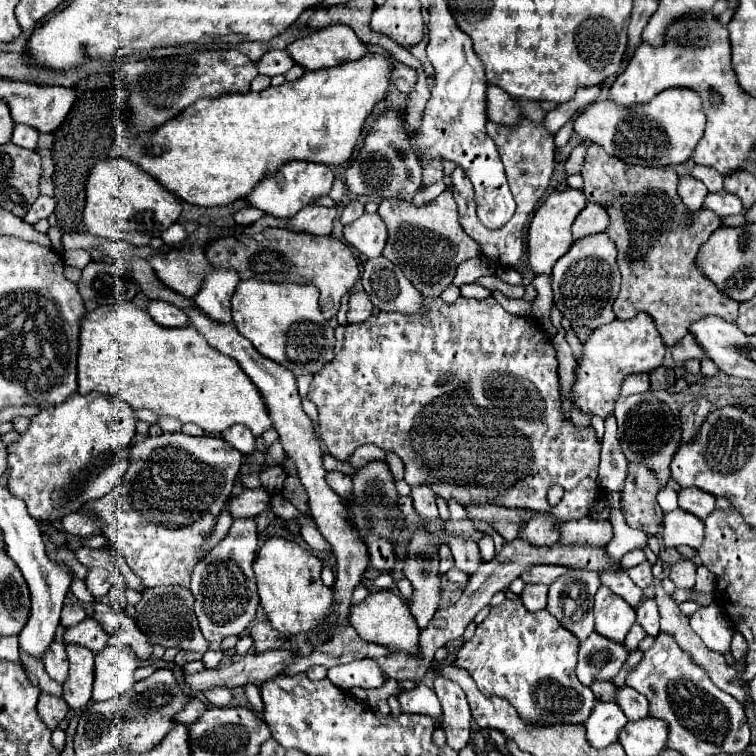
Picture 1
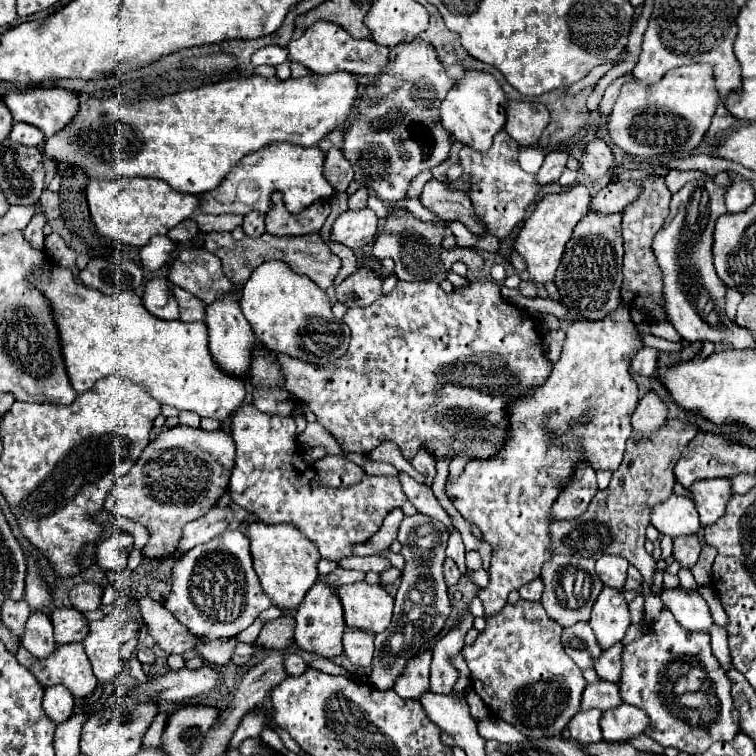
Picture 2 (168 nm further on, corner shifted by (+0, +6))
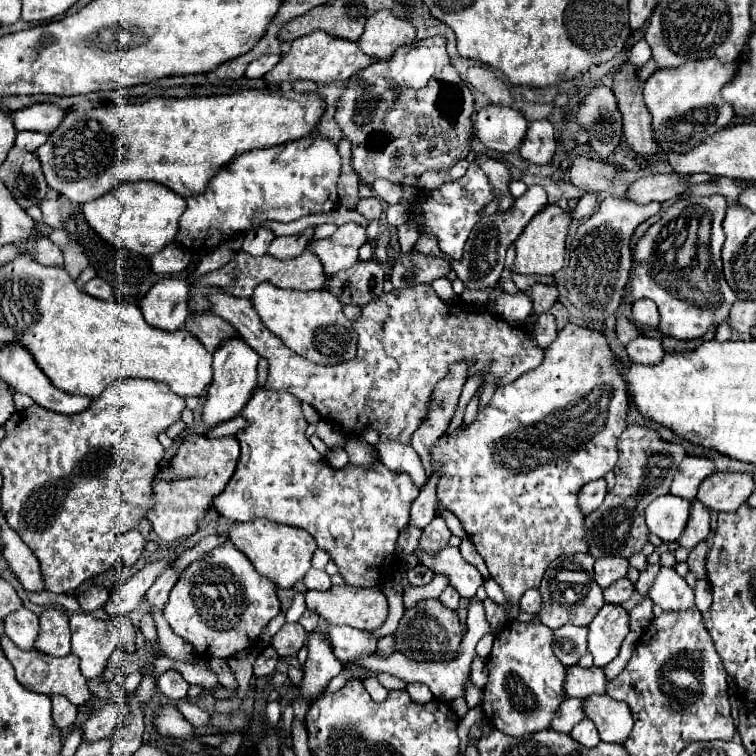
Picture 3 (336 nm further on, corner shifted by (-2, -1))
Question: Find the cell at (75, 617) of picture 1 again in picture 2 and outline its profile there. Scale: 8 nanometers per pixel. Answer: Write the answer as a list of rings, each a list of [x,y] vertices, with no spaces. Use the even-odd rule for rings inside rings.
[[[84,582],[70,590],[70,602],[80,612],[100,608],[100,598],[102,598],[102,586],[94,582]]]

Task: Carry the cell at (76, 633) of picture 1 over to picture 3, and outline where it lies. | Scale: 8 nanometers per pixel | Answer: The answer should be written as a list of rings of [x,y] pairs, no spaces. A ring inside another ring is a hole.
[[[50,607],[40,615],[40,635],[34,647],[52,657],[70,653],[70,627],[64,611]]]

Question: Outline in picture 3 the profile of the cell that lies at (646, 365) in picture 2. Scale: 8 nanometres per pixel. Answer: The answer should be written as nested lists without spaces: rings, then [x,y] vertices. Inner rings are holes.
[[[640,337],[636,341],[628,343],[628,357],[632,363],[642,363],[642,365],[654,365],[664,359],[664,349],[658,339],[652,337]]]

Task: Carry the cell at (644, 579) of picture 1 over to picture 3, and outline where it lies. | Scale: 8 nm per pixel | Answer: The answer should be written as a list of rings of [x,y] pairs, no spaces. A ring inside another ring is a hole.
[[[624,577],[624,579],[618,579],[616,583],[612,583],[608,589],[604,589],[604,599],[606,599],[606,603],[620,605],[620,603],[628,601],[632,593],[634,593],[634,585],[628,577]]]

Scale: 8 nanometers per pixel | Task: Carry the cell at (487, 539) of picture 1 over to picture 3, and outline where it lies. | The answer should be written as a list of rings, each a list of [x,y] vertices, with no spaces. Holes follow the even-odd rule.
[[[453,546],[444,547],[436,557],[420,553],[418,549],[414,551],[414,555],[420,559],[422,565],[430,567],[434,573],[448,573],[450,575],[450,585],[466,599],[476,595],[476,589],[482,583],[482,575],[480,571],[466,563],[459,551],[455,551]]]

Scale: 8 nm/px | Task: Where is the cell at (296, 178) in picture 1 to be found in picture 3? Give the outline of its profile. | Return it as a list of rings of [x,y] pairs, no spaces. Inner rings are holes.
[[[312,133],[306,139],[290,141],[270,149],[248,151],[230,161],[200,195],[188,197],[188,207],[180,217],[176,241],[184,247],[212,249],[218,237],[226,239],[246,231],[252,223],[266,219],[290,223],[306,215],[328,213],[338,207],[336,181],[340,175],[340,155],[330,139]]]

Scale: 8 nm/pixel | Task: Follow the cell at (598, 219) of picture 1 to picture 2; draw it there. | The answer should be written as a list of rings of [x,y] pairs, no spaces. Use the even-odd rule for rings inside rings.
[[[638,180],[626,182],[610,182],[596,196],[592,196],[594,212],[622,212],[626,204],[632,204],[642,192],[642,184]]]

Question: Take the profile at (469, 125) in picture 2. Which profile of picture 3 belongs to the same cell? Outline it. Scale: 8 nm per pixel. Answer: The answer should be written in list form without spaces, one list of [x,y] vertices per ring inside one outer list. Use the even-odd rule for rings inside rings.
[[[486,105],[472,117],[474,137],[488,149],[510,153],[518,149],[528,129],[524,115],[512,107]]]

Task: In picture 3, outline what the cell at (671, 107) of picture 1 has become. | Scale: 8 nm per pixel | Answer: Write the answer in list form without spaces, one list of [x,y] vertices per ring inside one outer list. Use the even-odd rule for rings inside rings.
[[[716,59],[684,63],[676,69],[658,69],[646,79],[642,97],[652,115],[654,139],[662,153],[684,153],[698,147],[704,139],[724,129],[734,119],[734,109],[722,101],[720,89],[734,75],[736,65],[720,65]]]

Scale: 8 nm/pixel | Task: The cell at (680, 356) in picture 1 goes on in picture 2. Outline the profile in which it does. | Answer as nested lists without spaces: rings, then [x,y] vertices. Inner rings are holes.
[[[652,322],[650,324],[650,334],[654,334],[654,336],[660,336],[660,338],[666,338],[666,340],[670,340],[670,342],[680,342],[682,338],[678,336],[678,332],[674,332],[674,328],[670,328],[670,324],[666,324],[666,322]]]

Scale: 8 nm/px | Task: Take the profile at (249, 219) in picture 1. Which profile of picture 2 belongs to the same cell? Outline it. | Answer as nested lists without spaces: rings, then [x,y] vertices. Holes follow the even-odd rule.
[[[250,212],[244,216],[244,224],[242,224],[246,236],[250,238],[258,238],[266,232],[266,226],[264,226],[264,214],[260,212]]]

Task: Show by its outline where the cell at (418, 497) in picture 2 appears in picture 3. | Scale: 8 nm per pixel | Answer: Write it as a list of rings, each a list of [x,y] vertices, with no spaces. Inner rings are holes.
[[[380,439],[376,451],[380,455],[380,461],[390,471],[404,471],[404,473],[408,473],[412,477],[412,483],[416,483],[418,489],[422,489],[426,485],[428,477],[424,473],[424,467],[420,463],[418,453],[412,447],[402,445],[398,441],[384,441],[384,439]]]

